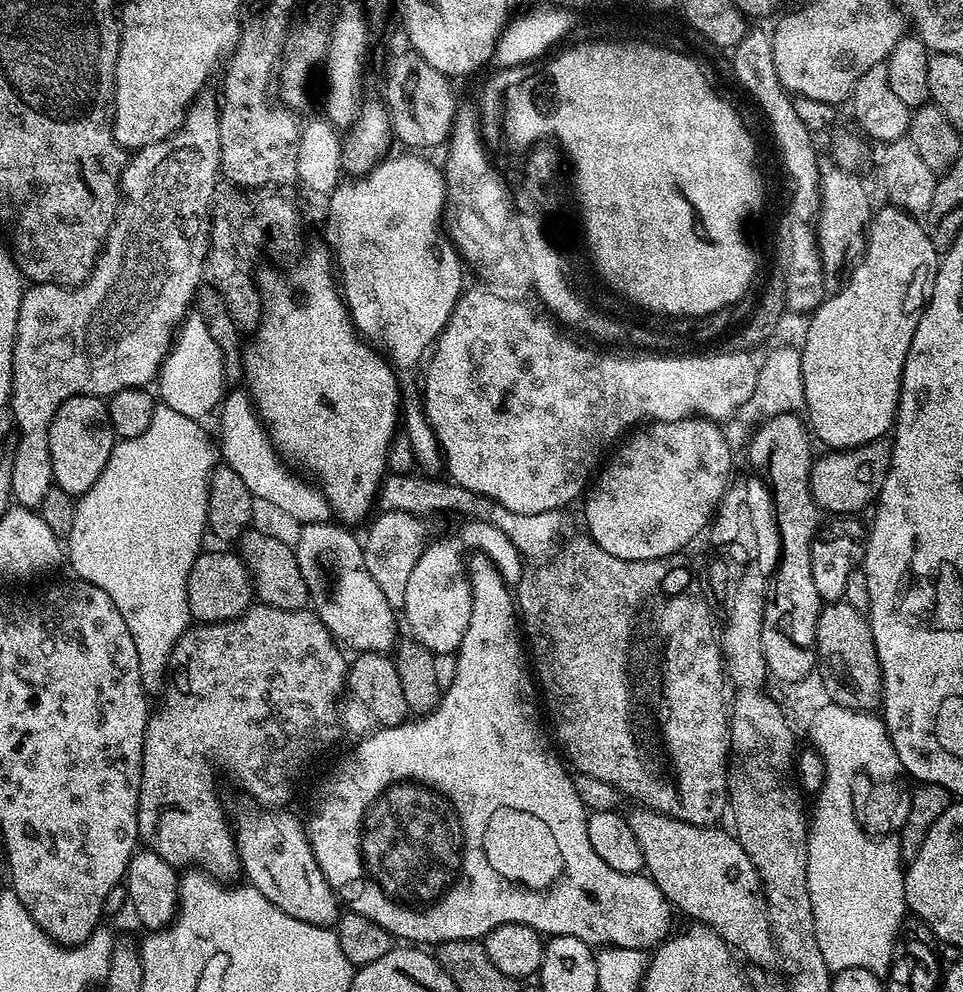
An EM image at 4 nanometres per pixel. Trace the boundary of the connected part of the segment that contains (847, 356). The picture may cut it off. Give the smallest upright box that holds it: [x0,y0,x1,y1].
[799,207,941,450]

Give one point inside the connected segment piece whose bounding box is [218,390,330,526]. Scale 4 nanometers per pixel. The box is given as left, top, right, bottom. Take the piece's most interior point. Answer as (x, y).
(245, 446)

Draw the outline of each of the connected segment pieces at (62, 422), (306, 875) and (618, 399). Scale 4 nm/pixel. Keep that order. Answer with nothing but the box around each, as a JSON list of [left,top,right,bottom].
[[50,396,117,498],[234,807,342,928],[422,287,758,514]]

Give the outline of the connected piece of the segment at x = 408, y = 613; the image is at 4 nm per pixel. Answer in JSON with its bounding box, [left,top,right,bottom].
[402,540,472,656]

